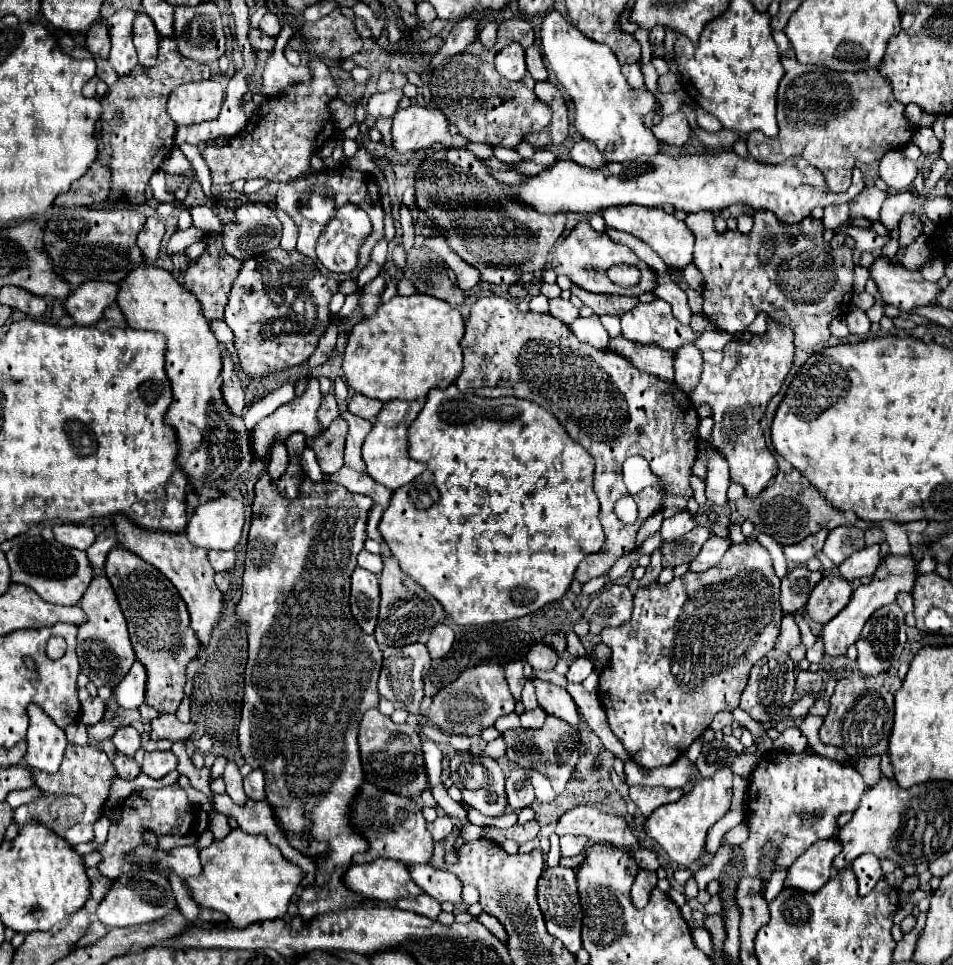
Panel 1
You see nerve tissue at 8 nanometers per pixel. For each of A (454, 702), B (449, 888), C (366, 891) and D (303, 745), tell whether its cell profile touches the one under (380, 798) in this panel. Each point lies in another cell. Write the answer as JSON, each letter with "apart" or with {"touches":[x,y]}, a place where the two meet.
{"A":"apart","B":{"touches":[418,862]},"C":{"touches":[381,856]},"D":{"touches":[352,826]}}

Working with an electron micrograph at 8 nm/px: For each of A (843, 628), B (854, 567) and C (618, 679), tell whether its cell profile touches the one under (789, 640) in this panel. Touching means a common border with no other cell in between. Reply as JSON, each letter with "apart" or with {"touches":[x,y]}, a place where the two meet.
{"A":"apart","B":"apart","C":{"touches":[779,631]}}

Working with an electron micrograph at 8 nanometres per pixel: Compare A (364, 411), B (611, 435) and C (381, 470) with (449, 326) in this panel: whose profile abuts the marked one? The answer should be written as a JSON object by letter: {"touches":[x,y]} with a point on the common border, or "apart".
{"A":{"touches":[367,396]},"B":{"touches":[461,350]},"C":{"touches":[401,399]}}

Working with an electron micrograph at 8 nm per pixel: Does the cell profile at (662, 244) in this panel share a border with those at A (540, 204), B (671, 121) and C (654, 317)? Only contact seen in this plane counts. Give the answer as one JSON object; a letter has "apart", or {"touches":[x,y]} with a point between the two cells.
{"A":{"touches":[632,203]},"B":"apart","C":"apart"}

